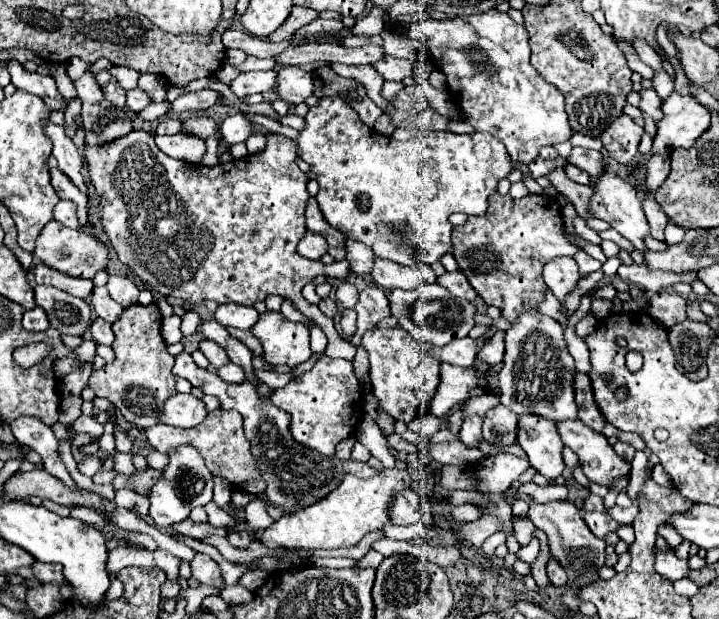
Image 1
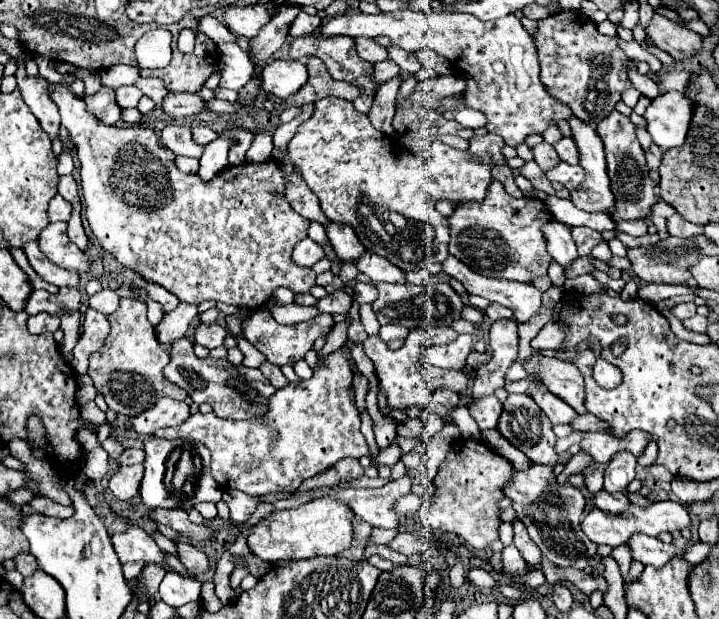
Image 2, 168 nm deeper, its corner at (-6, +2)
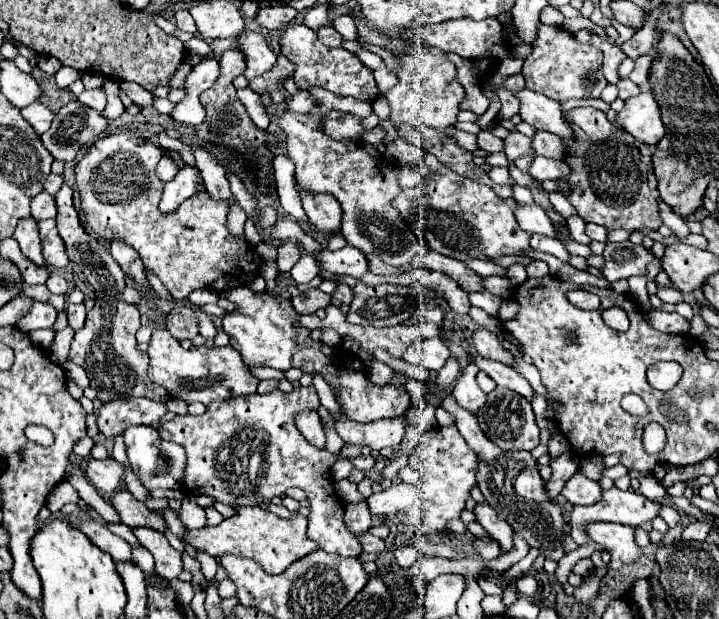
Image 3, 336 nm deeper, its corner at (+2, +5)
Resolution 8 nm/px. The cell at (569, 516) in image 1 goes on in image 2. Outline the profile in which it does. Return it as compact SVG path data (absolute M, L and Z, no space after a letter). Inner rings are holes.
M532 464L524 472L514 472L512 484L508 484L508 498L514 500L518 520L528 526L530 538L552 564L572 564L578 570L590 570L598 546L580 528L586 500L578 488L560 484L552 476L552 468Z

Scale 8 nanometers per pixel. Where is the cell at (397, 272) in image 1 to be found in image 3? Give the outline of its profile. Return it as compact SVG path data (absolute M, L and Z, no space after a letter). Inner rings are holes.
M346 245L338 251L322 249L316 253L316 261L320 263L320 269L334 275L350 275L360 279L368 271L366 255L358 249L352 249L352 245Z

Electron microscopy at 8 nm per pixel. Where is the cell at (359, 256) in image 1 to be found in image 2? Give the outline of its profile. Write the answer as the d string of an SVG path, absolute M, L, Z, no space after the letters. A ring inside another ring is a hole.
M330 224L326 228L326 234L338 254L338 258L346 264L346 262L358 262L358 258L364 254L364 246L360 244L360 240L356 240L356 232L352 232L352 228L348 228L348 224Z

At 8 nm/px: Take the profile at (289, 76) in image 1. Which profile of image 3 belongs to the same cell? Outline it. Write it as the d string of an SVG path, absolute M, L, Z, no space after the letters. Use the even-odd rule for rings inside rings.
M242 31L236 37L236 49L240 49L246 57L246 79L262 75L276 63L276 55L270 51L264 35L258 31Z

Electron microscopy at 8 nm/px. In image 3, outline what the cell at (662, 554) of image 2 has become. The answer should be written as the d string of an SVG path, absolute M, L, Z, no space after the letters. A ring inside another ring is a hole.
M594 521L584 525L586 535L594 541L604 545L610 555L610 571L616 571L624 563L634 563L640 557L640 547L634 543L634 529L628 529L626 525L616 525L616 523L604 523L604 521Z

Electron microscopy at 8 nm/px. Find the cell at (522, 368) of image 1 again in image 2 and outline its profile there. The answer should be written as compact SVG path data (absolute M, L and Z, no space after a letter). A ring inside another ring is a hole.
M448 256L442 262L442 270L460 280L468 294L478 294L488 298L490 302L506 304L518 322L528 322L532 316L540 312L542 306L542 292L534 288L532 284L520 284L520 282L510 282L510 280L492 280L488 276L480 276L472 272L466 264L462 264L458 258Z

